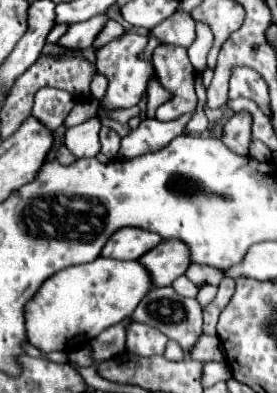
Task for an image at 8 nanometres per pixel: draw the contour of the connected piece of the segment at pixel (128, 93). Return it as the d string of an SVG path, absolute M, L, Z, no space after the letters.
M125 32L121 38L101 46L97 52L95 52L95 66L97 66L97 72L103 74L109 84L107 84L107 92L105 96L101 98L101 106L105 110L117 110L117 108L131 108L135 106L141 96L147 92L147 84L149 80L153 78L155 74L155 68L153 68L153 62L147 62L147 60L141 60L139 56L143 54L147 46L147 36L145 34L135 34L135 32Z

